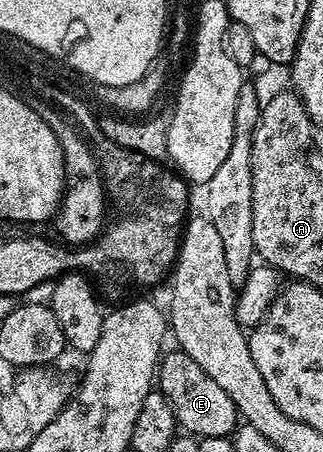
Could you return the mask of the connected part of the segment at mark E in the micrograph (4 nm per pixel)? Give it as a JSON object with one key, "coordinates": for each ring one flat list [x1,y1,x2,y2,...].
{"coordinates":[[173,350,165,351,158,365,158,391,172,407,177,425,185,433,201,436,232,436,238,427,238,413,230,394,190,358,190,354]]}

